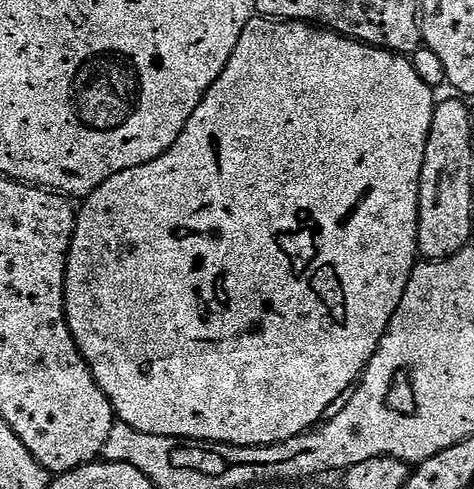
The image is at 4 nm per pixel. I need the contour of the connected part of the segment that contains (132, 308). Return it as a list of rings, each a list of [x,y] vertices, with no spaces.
[[[254,17],[248,22],[246,29],[242,29],[242,37],[238,37],[238,45],[234,45],[234,53],[230,53],[230,61],[226,61],[226,69],[222,69],[218,81],[210,85],[198,109],[194,109],[190,121],[186,121],[186,129],[182,129],[178,141],[174,141],[174,145],[170,145],[170,149],[166,149],[162,157],[146,165],[114,173],[110,181],[91,191],[81,202],[84,204],[78,207],[76,228],[72,234],[72,244],[68,247],[68,268],[64,274],[64,312],[70,325],[70,333],[82,357],[91,367],[92,375],[98,381],[102,393],[106,393],[119,422],[130,425],[142,433],[154,433],[162,437],[201,439],[207,443],[229,443],[235,447],[279,445],[313,430],[324,419],[326,409],[346,393],[346,389],[357,386],[398,309],[398,301],[402,301],[402,293],[406,293],[406,285],[418,262],[420,174],[424,164],[426,141],[430,137],[430,125],[438,102],[437,96],[432,95],[435,95],[433,88],[428,87],[426,81],[418,77],[418,73],[414,73],[411,62],[403,55],[393,55],[391,51],[382,51],[379,47],[367,47],[364,43],[357,43],[355,39],[346,39],[334,31],[321,29],[311,23],[263,17]]]

